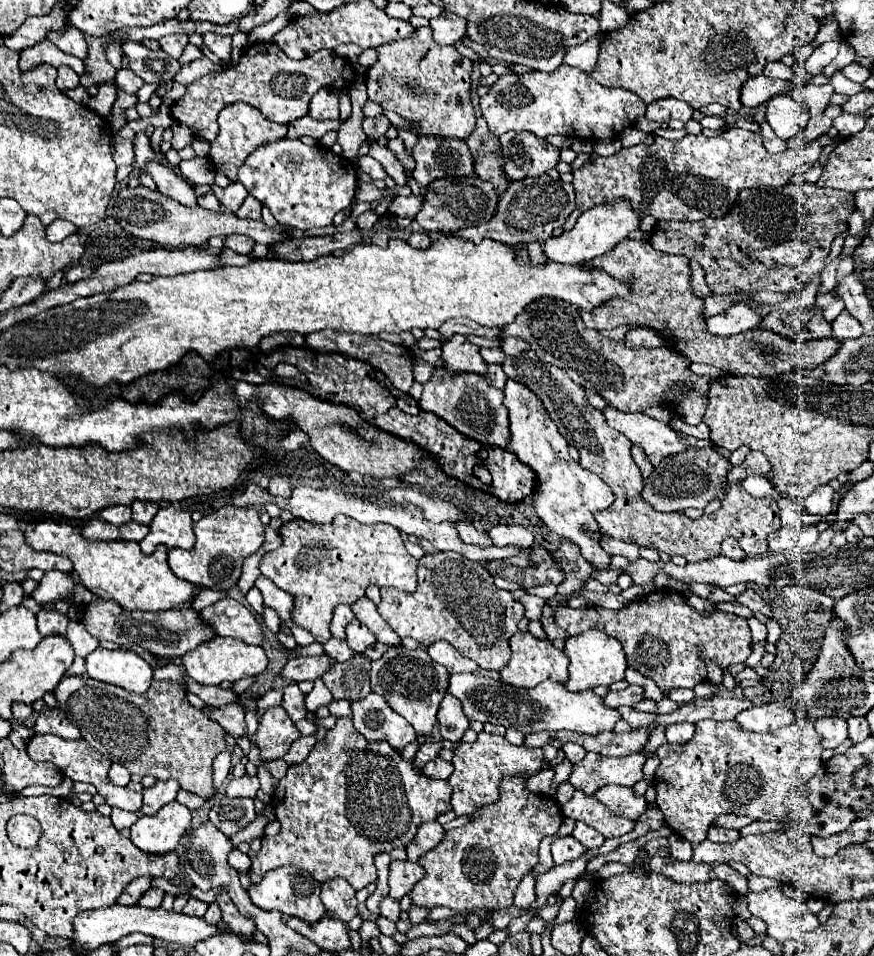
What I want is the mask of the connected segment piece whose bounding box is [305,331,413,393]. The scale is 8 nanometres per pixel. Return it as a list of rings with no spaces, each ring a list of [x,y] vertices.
[[[317,331],[317,333],[307,335],[305,343],[313,351],[345,353],[345,355],[351,355],[355,359],[371,363],[373,367],[383,371],[385,377],[403,393],[407,393],[411,389],[411,385],[413,385],[413,373],[411,373],[413,357],[411,357],[411,351],[407,347],[403,347],[403,345],[393,345],[389,341],[383,341],[379,335],[359,335],[359,333],[343,333],[343,331]]]

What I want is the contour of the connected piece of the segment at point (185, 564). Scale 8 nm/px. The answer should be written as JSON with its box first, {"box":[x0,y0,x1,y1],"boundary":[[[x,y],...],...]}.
{"box":[169,501,263,589],"boundary":[[[230,501],[216,511],[203,514],[193,525],[197,543],[193,549],[171,549],[169,567],[173,573],[185,581],[197,583],[209,589],[229,589],[241,577],[241,565],[245,557],[253,555],[263,543],[263,523],[253,507],[234,507]]]}

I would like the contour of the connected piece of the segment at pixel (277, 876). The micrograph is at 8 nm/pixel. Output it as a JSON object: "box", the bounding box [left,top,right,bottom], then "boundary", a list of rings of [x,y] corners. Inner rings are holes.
{"box":[249,867,325,923],"boundary":[[[279,867],[279,869],[271,869],[269,873],[263,875],[261,883],[257,885],[251,885],[249,887],[249,897],[251,901],[261,907],[261,909],[279,909],[283,911],[285,915],[293,915],[293,917],[299,917],[299,919],[305,919],[309,923],[313,921],[319,921],[323,915],[325,915],[325,909],[323,909],[323,903],[319,899],[319,893],[321,893],[321,885],[317,881],[317,887],[313,883],[313,877],[303,871],[303,869],[295,869],[295,867]]]}

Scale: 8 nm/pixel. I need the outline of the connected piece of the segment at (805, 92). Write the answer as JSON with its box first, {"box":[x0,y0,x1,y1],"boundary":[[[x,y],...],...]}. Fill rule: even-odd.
{"box":[791,83,833,115],"boundary":[[[825,83],[821,87],[803,85],[803,87],[795,87],[791,91],[791,97],[797,99],[799,103],[807,105],[809,111],[811,111],[811,115],[817,115],[817,113],[823,113],[825,111],[831,93],[833,93],[833,85],[831,83]]]}

